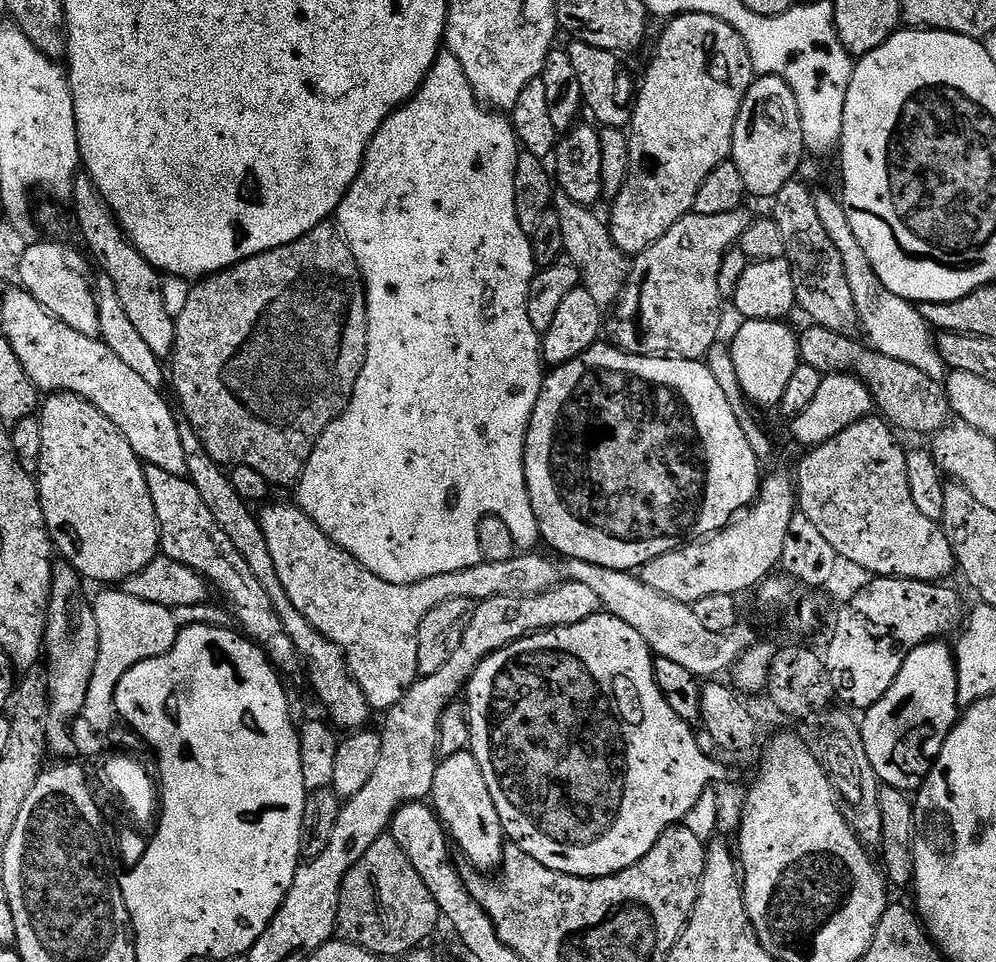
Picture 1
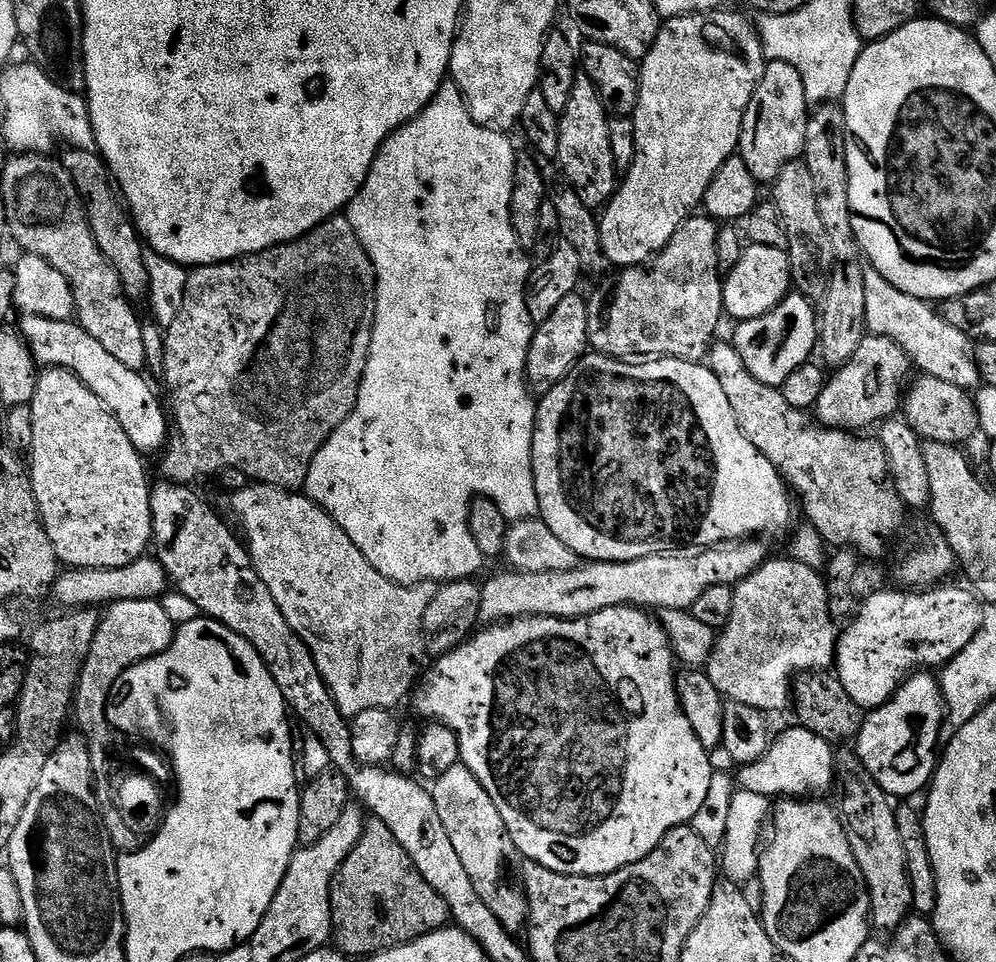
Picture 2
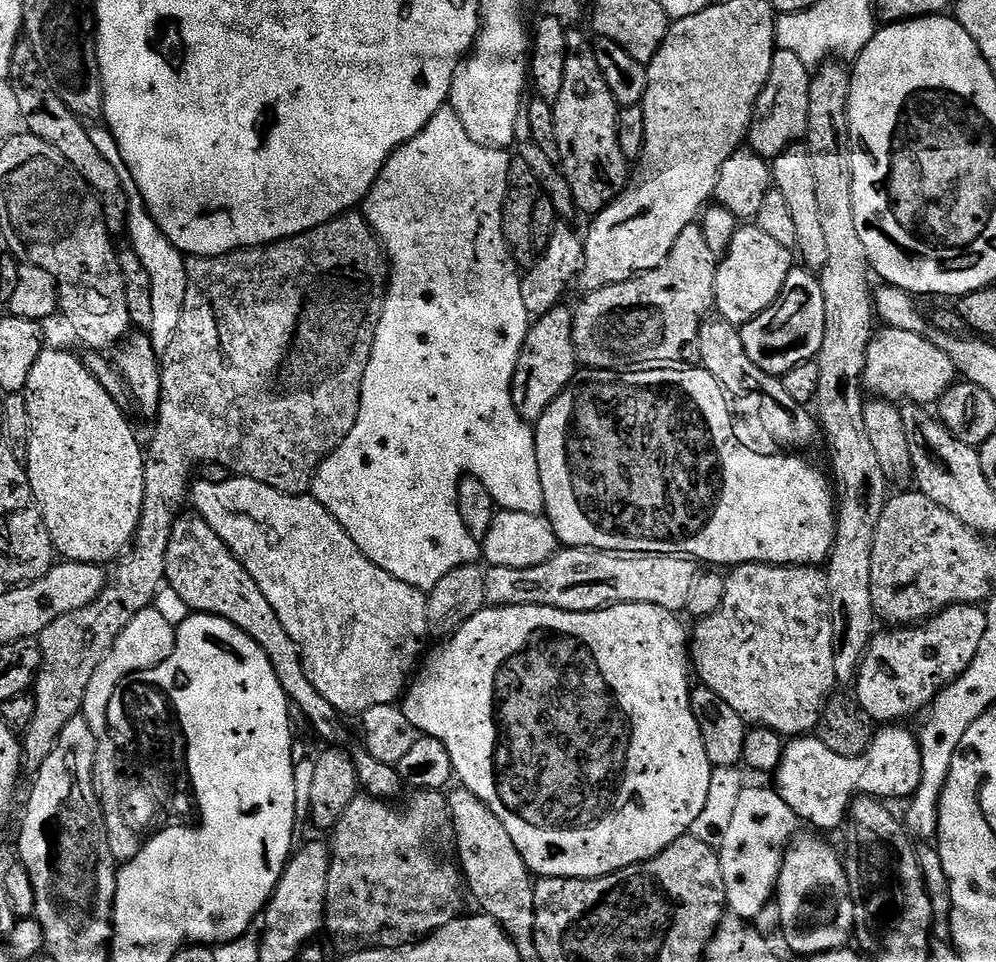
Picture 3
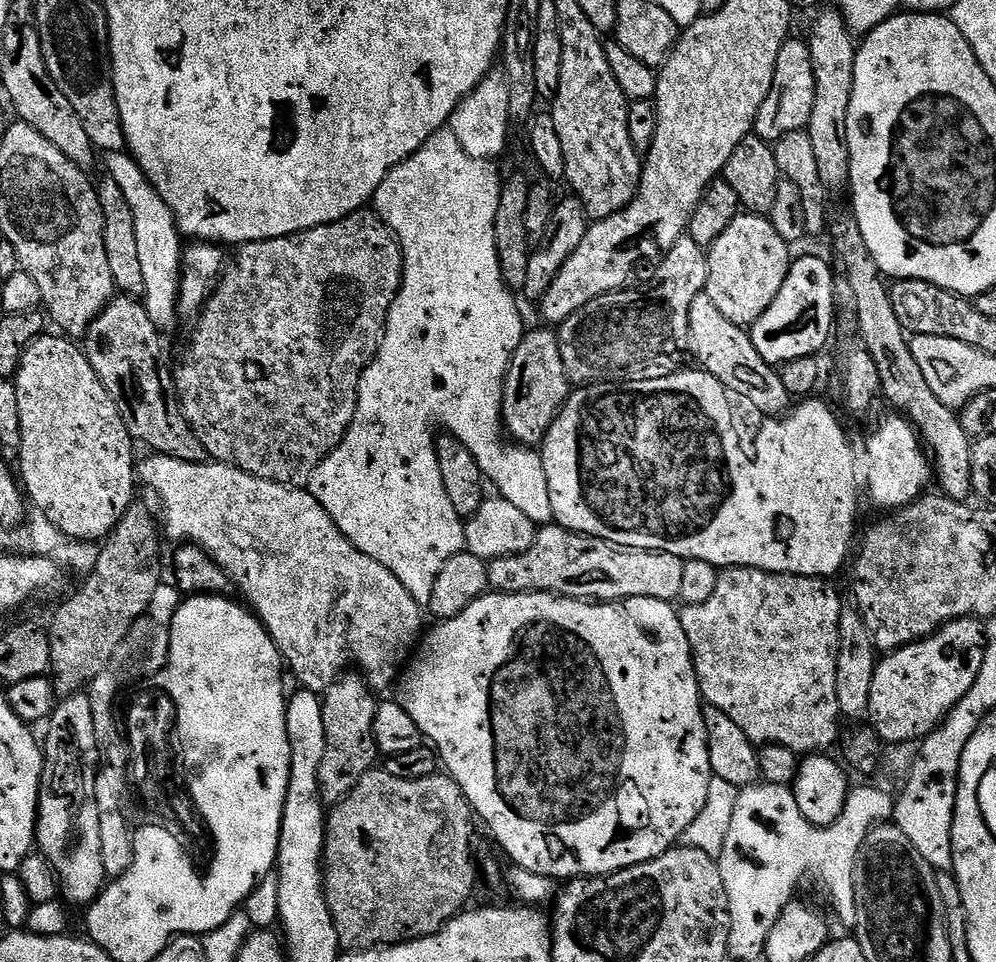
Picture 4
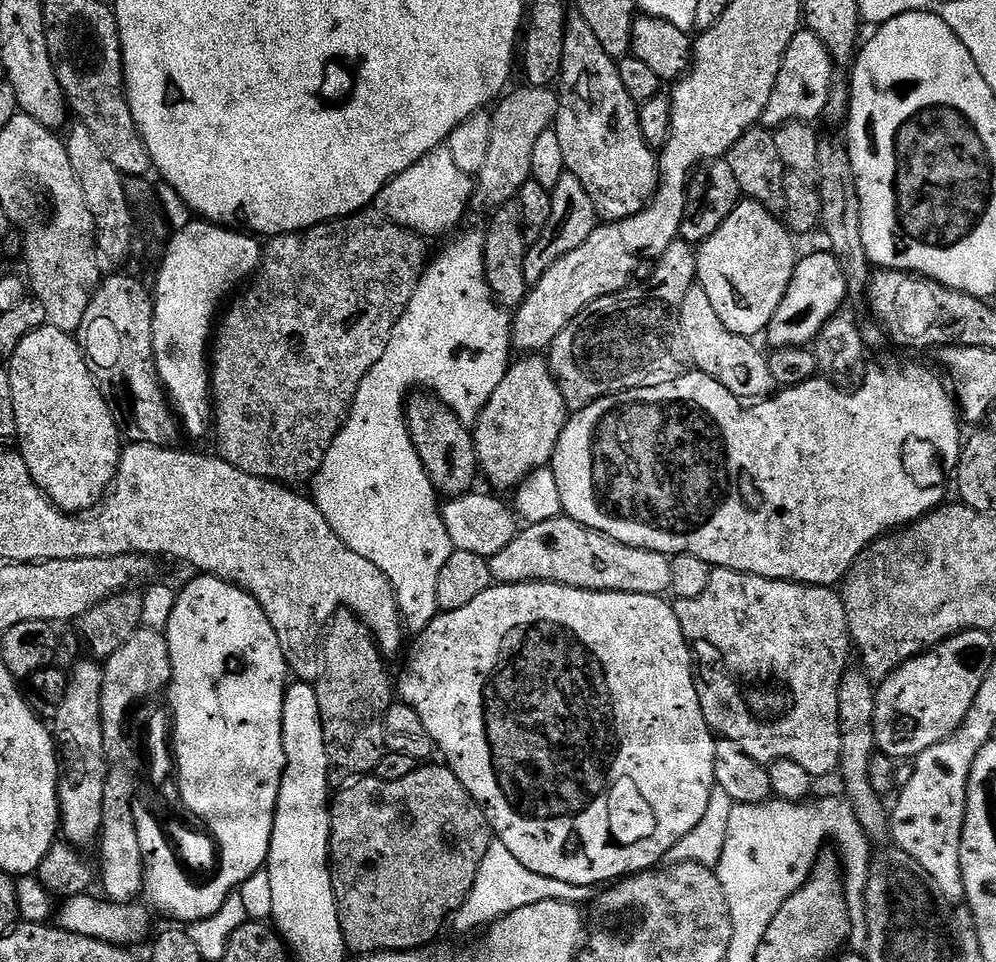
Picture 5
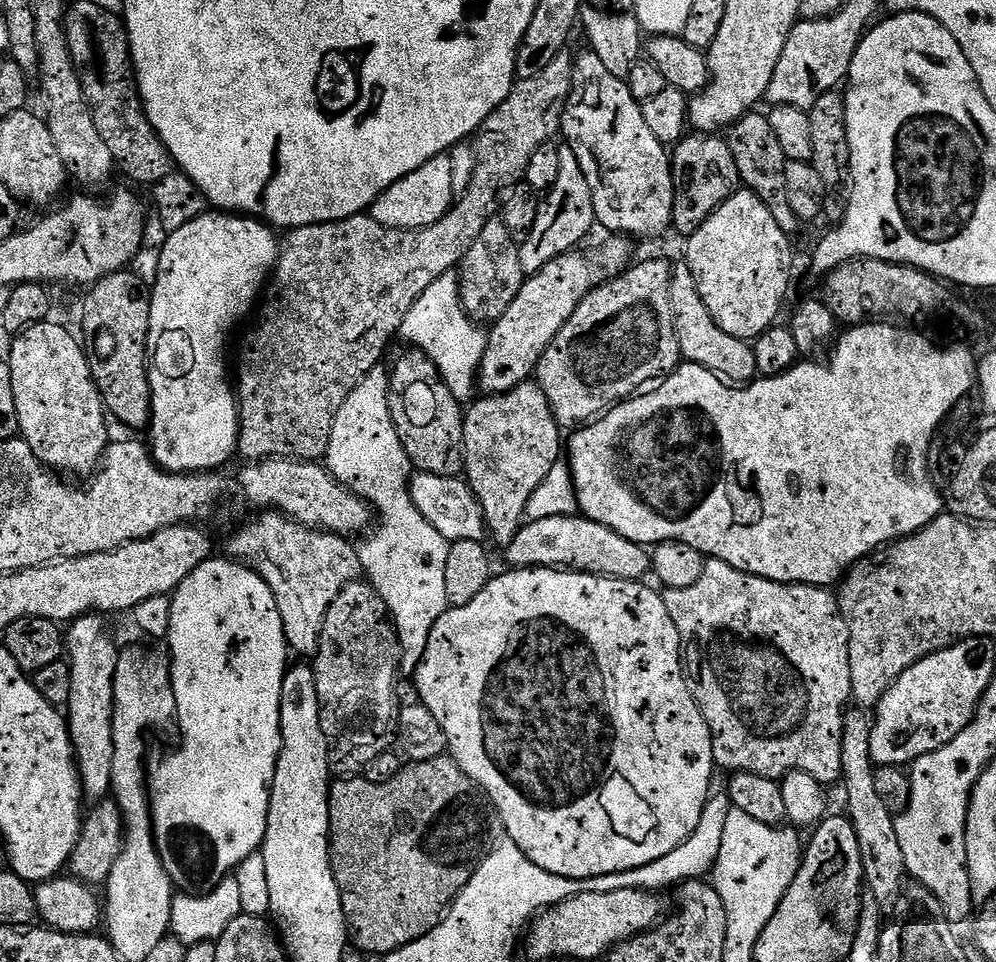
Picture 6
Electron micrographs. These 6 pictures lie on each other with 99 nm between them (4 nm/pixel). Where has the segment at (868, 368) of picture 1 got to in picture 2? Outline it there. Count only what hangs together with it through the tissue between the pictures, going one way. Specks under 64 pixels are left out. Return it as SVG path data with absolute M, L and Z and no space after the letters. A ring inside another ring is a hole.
M917 375L907 385L902 397L902 416L908 425L919 434L921 441L933 440L953 446L964 446L980 432L980 415L976 409L975 399L969 389L950 386L950 382L942 382L942 378Z

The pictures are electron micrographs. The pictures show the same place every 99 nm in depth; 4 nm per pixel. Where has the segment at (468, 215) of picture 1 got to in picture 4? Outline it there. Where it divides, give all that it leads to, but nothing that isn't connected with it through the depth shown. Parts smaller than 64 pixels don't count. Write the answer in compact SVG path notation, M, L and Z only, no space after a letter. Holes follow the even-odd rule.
M441 130L378 186L374 211L400 240L404 279L388 315L378 354L360 379L354 422L344 441L314 470L306 486L346 539L366 558L382 562L410 590L410 598L422 606L430 602L438 570L465 551L464 524L458 510L454 510L454 502L450 502L450 494L446 494L432 428L445 428L447 435L462 442L474 454L474 462L478 462L485 477L496 483L502 499L518 506L530 522L537 526L553 523L550 486L546 486L539 451L509 442L500 414L504 376L526 325L516 305L517 293L500 277L494 226L502 175L496 166L490 160L470 158L451 130Z

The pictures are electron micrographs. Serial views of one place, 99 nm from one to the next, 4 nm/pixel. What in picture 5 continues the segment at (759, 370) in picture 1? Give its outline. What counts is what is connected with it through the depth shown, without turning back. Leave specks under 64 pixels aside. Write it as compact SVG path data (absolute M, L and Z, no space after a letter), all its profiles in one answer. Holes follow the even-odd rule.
M827 251L824 252L816 252L813 256L801 255L797 259L786 298L778 302L778 310L774 310L774 318L770 318L766 329L769 349L811 345L825 322L841 311L840 303L846 297L844 269L841 261Z

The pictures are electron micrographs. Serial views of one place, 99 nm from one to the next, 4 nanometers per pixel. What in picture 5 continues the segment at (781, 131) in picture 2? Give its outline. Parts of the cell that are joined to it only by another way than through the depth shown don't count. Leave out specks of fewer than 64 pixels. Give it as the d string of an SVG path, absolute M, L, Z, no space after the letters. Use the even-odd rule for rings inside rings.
M797 32L790 46L786 46L786 54L778 70L778 82L774 82L770 102L766 102L766 110L760 115L760 124L769 130L775 130L795 120L816 122L820 115L823 117L827 113L833 75L832 55L826 50L824 43L813 32Z

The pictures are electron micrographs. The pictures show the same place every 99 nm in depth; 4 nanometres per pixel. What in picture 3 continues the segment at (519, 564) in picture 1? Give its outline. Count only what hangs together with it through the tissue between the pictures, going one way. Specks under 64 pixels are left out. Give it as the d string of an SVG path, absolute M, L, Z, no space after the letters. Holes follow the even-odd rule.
M236 476L226 482L206 482L197 479L190 488L190 504L196 515L210 526L210 530L214 530L214 534L218 534L218 538L222 538L222 542L226 542L226 546L232 551L234 558L238 558L240 565L248 571L250 578L254 578L254 582L258 582L258 590L262 590L262 594L266 594L266 602L270 602L270 606L274 606L274 614L278 614L278 622L282 622L282 626L286 626L286 634L300 648L300 657L304 660L304 669L310 682L314 682L314 690L318 690L318 694L322 694L322 698L326 698L326 702L330 702L330 706L337 708L341 714L348 714L348 712L363 714L366 710L370 710L370 706L396 704L403 697L421 663L422 653L425 651L424 639L429 639L430 636L428 597L425 589L415 588L406 582L398 582L398 578L394 578L386 570L382 570L382 566L374 566L374 562L370 562L370 558L366 558L366 554L362 554L362 550L358 550L358 546L354 546L354 538L350 538L350 534L346 534L346 530L342 530L340 523L317 500L312 499L311 495L291 496L285 492L274 490L262 482L254 482L244 476Z

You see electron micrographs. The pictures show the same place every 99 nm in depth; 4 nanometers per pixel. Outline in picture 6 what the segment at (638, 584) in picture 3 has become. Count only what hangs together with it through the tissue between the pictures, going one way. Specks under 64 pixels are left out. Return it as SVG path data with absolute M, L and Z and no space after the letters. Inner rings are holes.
M583 514L528 520L507 544L508 560L513 569L562 568L569 572L585 572L595 576L613 576L616 580L645 579L650 572L650 552L643 544L635 544L622 534L588 519Z

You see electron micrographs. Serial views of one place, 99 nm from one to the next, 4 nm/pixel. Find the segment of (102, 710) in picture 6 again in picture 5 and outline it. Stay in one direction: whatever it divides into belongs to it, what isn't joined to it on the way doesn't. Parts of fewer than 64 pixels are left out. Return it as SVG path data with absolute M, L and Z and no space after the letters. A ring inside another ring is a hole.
M95 659L80 660L68 672L66 699L62 702L62 710L58 710L54 721L54 739L60 759L60 781L58 782L58 798L60 799L60 823L62 836L73 846L85 846L97 839L102 826L102 798L104 785L108 782L108 759L104 757L104 739L102 738L102 682L104 669Z

